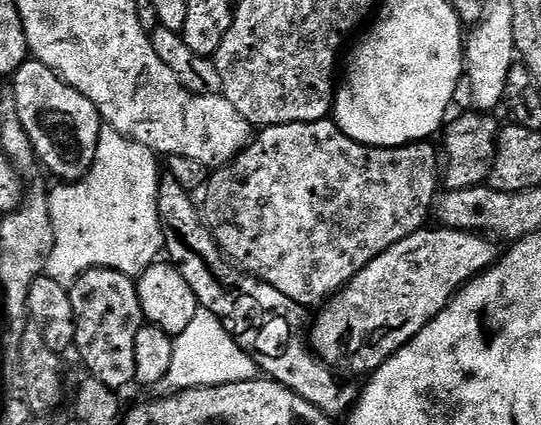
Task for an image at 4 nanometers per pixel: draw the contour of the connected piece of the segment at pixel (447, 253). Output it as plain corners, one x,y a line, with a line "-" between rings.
438,225
436,229
416,230
399,244
391,244
387,252
375,256
363,272
316,311
311,345
322,362
350,375
378,370
399,348
423,332
457,291
496,263
499,249
492,237
450,226

